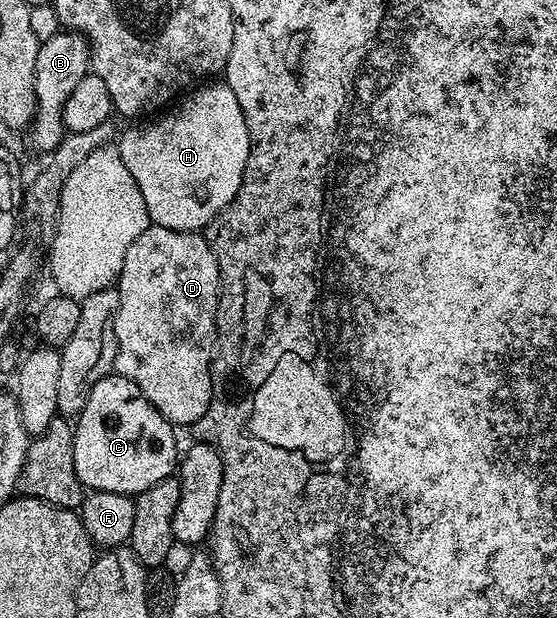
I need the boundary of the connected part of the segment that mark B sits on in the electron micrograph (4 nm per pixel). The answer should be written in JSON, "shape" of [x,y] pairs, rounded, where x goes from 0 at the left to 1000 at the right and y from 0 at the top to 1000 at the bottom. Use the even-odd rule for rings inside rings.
{"shape":[[[110,47],[95,60],[75,65],[66,79],[63,100],[63,186],[56,191],[52,214],[56,231],[75,248],[90,248],[111,228],[117,207],[113,176],[124,150],[145,133],[145,125],[160,120],[163,79],[147,57]]]}

